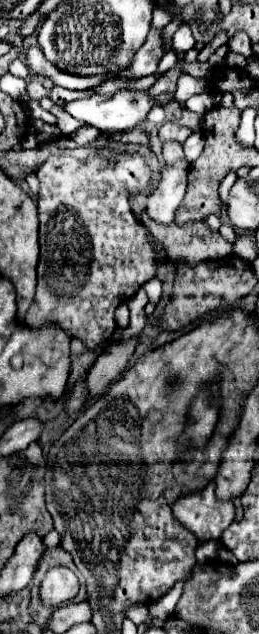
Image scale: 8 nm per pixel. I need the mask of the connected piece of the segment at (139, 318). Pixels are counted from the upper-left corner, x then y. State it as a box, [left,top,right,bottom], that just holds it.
[120,296,146,340]

